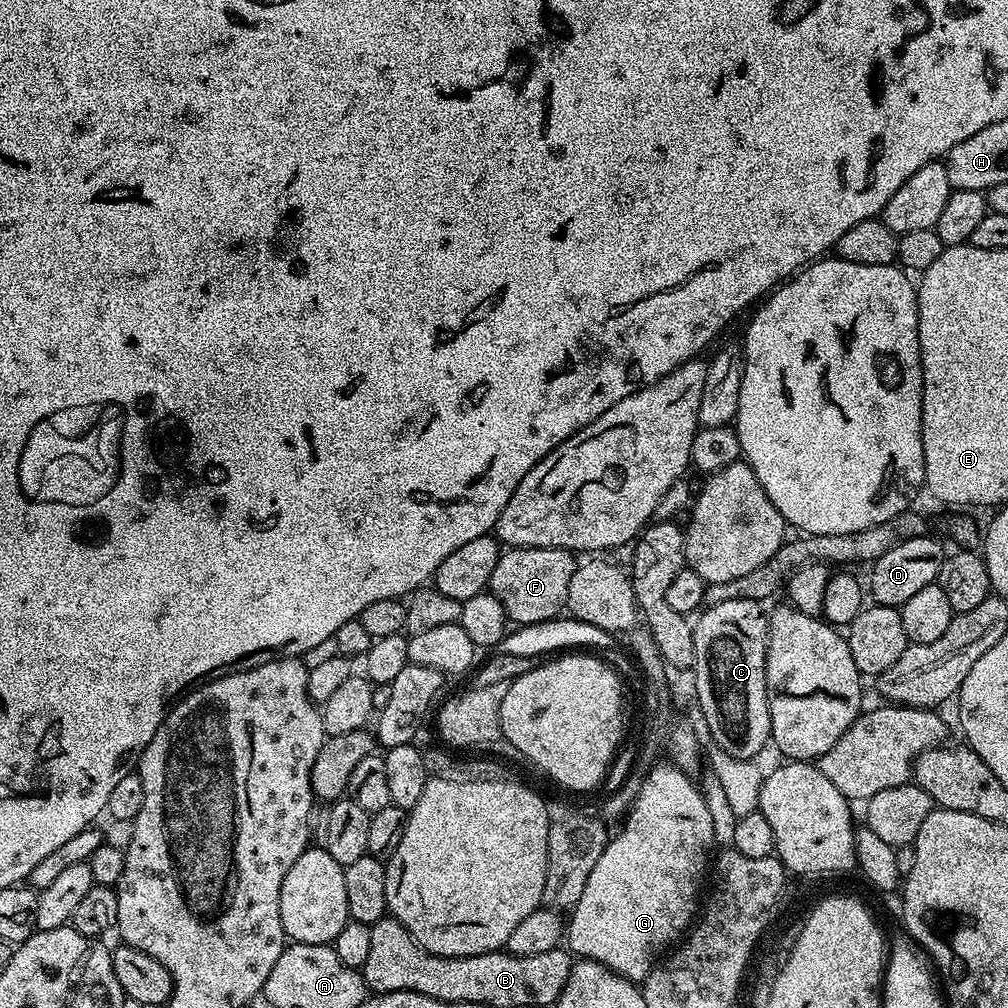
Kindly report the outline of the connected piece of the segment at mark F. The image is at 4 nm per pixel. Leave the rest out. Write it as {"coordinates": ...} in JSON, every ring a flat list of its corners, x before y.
{"coordinates":[[508,548,501,551,494,574,488,579,488,588,502,602,513,625,555,620,565,607,570,578,574,577,577,565,577,557,561,548]]}

